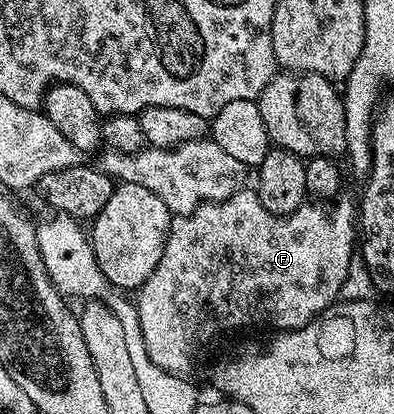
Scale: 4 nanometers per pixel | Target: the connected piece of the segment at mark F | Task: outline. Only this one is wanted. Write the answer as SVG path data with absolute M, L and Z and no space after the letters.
M240 190L234 192L228 200L209 202L197 206L188 216L175 216L171 221L171 229L165 242L165 250L161 254L161 262L157 262L157 270L149 274L145 283L137 289L137 299L134 301L141 322L141 334L147 347L149 358L161 370L165 370L171 376L188 375L187 371L194 366L195 351L202 344L207 344L218 332L227 332L230 328L251 328L254 324L268 324L279 332L292 332L295 328L300 328L315 319L316 316L323 315L332 307L331 303L339 300L341 282L345 282L345 274L349 274L349 262L357 252L357 208L354 203L347 200L336 199L334 202L305 202L297 210L293 210L288 216L278 216L269 210L265 210L259 201L258 191Z

